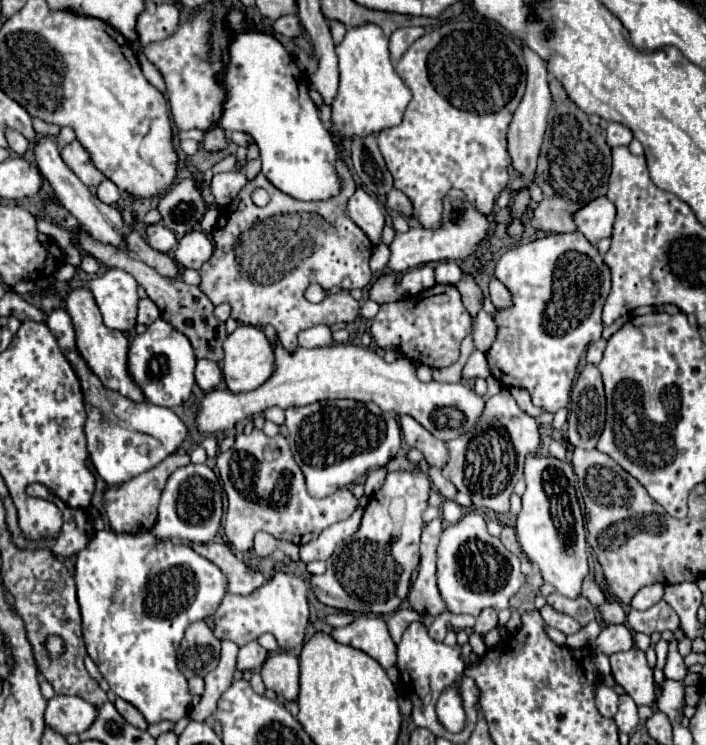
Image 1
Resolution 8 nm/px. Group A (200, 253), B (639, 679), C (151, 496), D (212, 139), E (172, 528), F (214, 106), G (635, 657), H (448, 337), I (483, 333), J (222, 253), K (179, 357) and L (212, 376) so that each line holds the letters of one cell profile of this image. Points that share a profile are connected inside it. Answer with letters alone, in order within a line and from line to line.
A
B G
C
D
E
F
H
I
J
K
L

